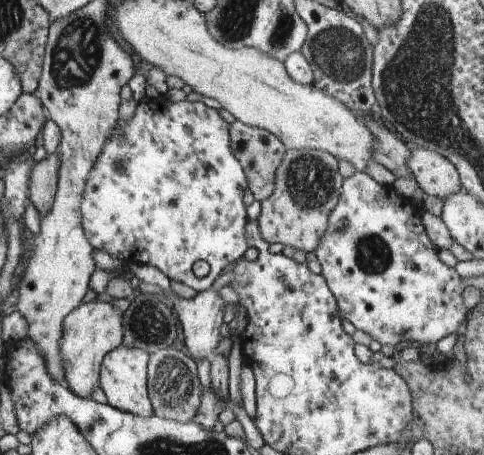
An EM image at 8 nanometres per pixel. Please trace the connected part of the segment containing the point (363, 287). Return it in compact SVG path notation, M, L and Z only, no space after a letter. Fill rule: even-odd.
M356 171L354 176L343 180L340 192L340 199L337 206L332 210L327 221L327 230L319 241L319 246L314 251L314 258L321 265L321 276L326 280L327 286L330 288L332 295L337 301L339 314L341 318L350 321L357 330L366 332L373 340L379 342L380 345L388 345L396 347L400 342L412 341L418 342L420 345L425 343L437 344L440 340L450 334L454 334L459 329L462 321L468 316L468 309L463 304L463 291L465 287L462 284L461 277L456 272L455 268L449 268L446 264L440 261L439 250L428 238L424 226L421 222L420 207L412 202L412 200L400 197L393 186L383 186L375 182L365 171Z

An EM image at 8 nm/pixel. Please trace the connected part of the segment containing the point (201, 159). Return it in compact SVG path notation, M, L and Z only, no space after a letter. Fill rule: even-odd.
M162 95L157 99L143 98L138 103L134 116L125 128L123 130L114 130L113 136L101 153L102 160L97 161L98 168L94 168L94 176L90 176L90 184L86 184L86 200L82 200L81 203L81 216L86 216L85 236L90 236L90 245L94 249L104 250L111 256L121 259L127 265L136 263L156 267L170 280L182 282L182 284L192 287L198 292L209 290L222 273L244 257L244 252L248 250L249 246L249 244L246 244L247 238L245 236L246 208L244 208L244 202L242 202L244 190L248 188L249 184L246 184L247 176L244 176L243 166L237 160L230 142L228 124L218 116L217 110L209 108L201 101L170 102ZM198 260L204 260L210 265L210 272L205 278L198 278L193 272L194 264Z

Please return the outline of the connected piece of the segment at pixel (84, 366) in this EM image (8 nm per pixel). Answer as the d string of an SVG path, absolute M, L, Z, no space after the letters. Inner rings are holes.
M109 300L88 302L74 308L65 320L65 335L62 336L61 354L66 362L66 384L77 396L91 397L100 384L101 368L105 357L122 346L124 328L122 317L114 310Z

